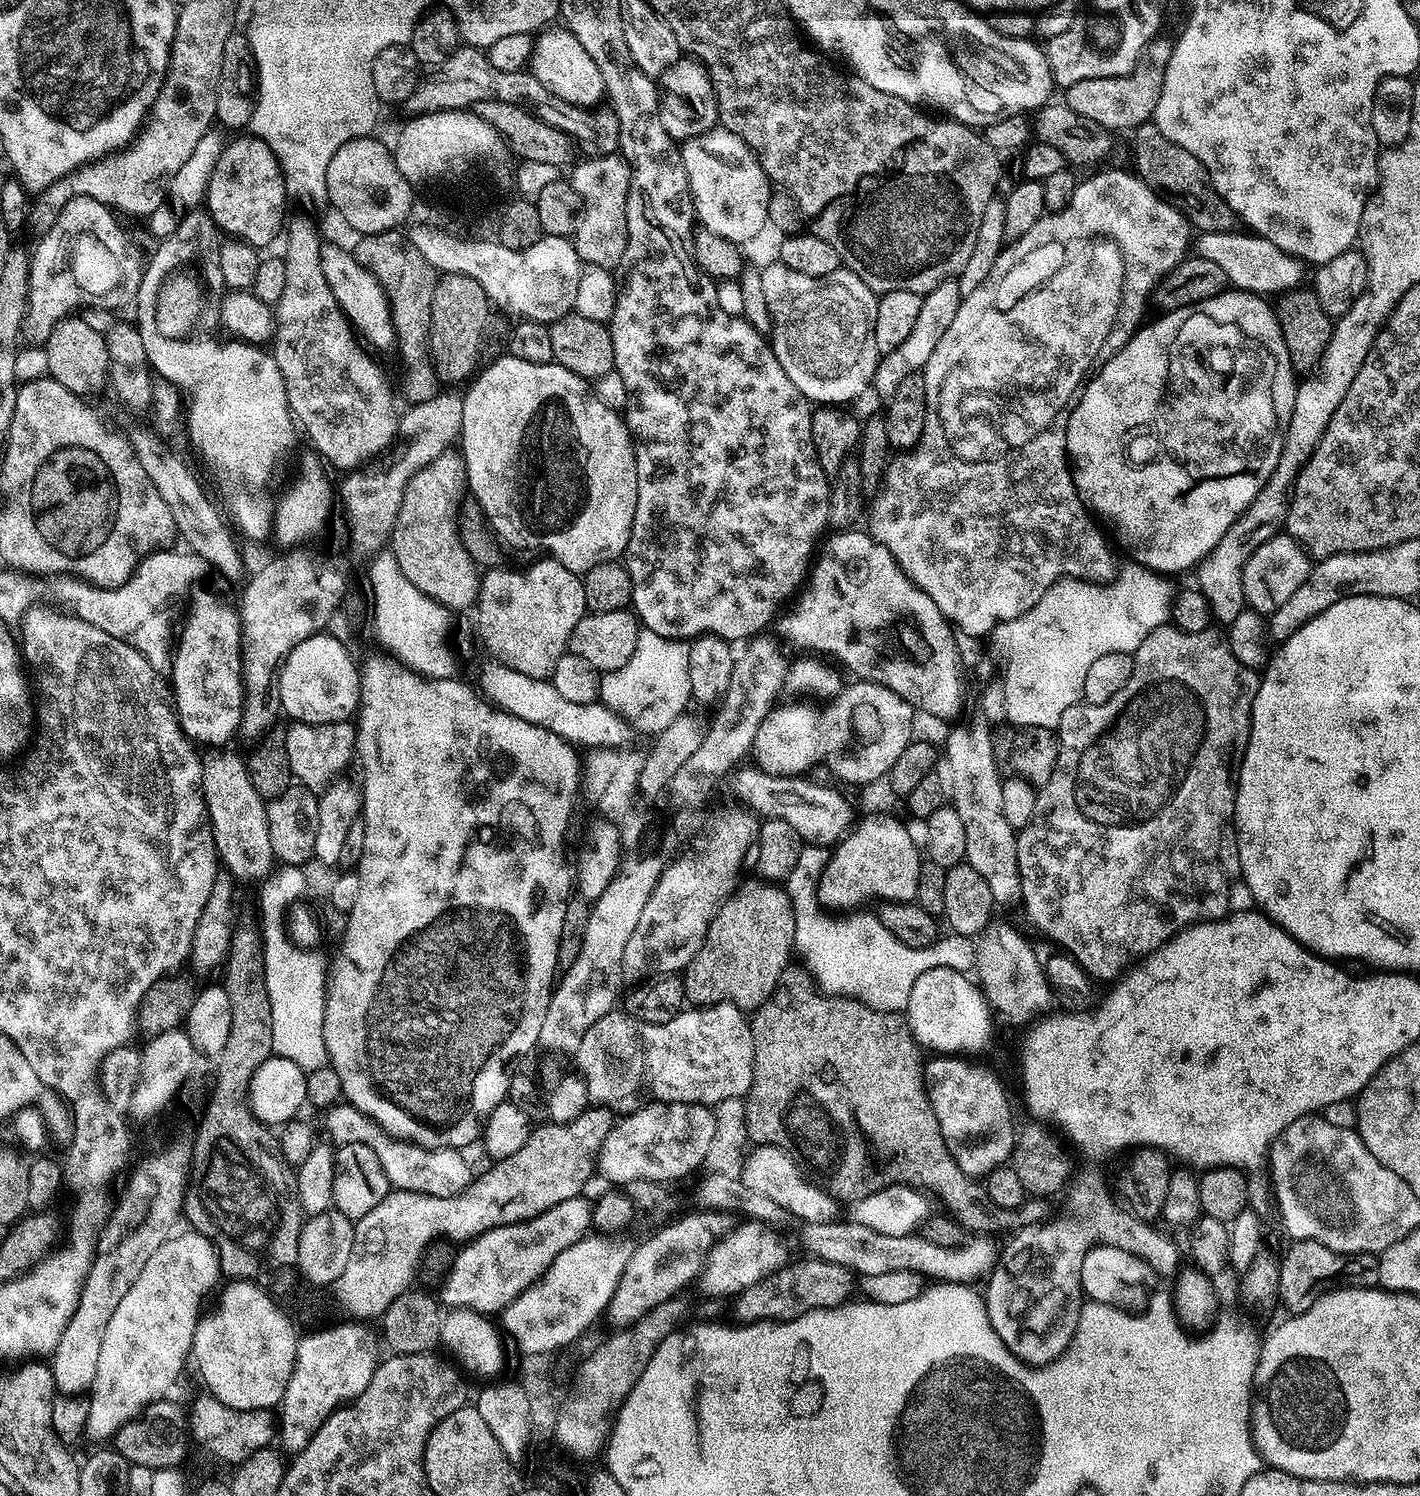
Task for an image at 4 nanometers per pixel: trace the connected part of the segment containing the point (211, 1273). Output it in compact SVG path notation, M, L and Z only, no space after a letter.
M185 1231L181 1236L173 1235L147 1259L146 1266L106 1325L94 1382L88 1391L87 1411L91 1423L102 1420L104 1425L117 1428L143 1412L148 1404L165 1399L182 1372L184 1359L189 1359L196 1325L202 1316L200 1299L215 1286L216 1279L221 1279L222 1273L211 1241L196 1231Z

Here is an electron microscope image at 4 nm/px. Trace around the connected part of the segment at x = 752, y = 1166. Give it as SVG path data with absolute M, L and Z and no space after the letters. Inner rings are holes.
M759 1145L754 1152L749 1151L742 1165L741 1182L755 1197L768 1197L781 1211L788 1211L800 1219L801 1223L826 1225L838 1219L839 1201L833 1199L824 1189L808 1180L799 1164L787 1152L778 1147Z

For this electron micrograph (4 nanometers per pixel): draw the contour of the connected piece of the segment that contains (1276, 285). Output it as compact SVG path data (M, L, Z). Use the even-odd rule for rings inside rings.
M1204 232L1194 244L1195 253L1210 262L1217 263L1226 274L1229 285L1237 291L1253 292L1256 295L1274 296L1297 287L1300 283L1301 263L1295 257L1278 250L1268 239L1253 232Z

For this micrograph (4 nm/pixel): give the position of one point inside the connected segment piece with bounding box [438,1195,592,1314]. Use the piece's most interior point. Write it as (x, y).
(491, 1270)

